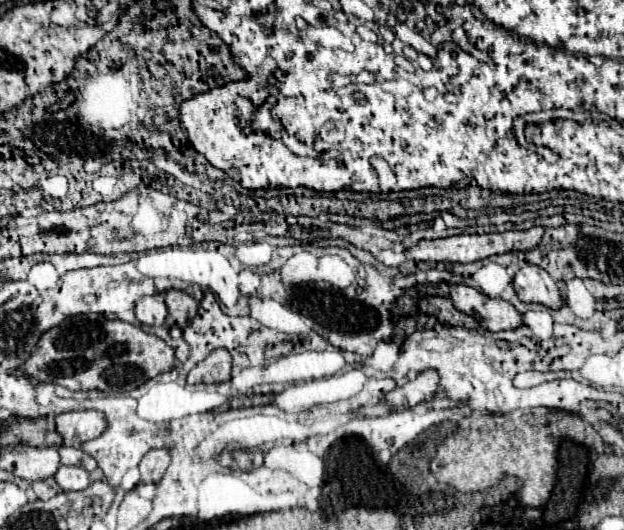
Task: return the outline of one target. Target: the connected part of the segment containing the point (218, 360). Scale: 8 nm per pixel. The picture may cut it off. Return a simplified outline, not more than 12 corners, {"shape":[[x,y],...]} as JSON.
{"shape":[[216,349],[190,373],[188,383],[230,379],[230,353]]}

